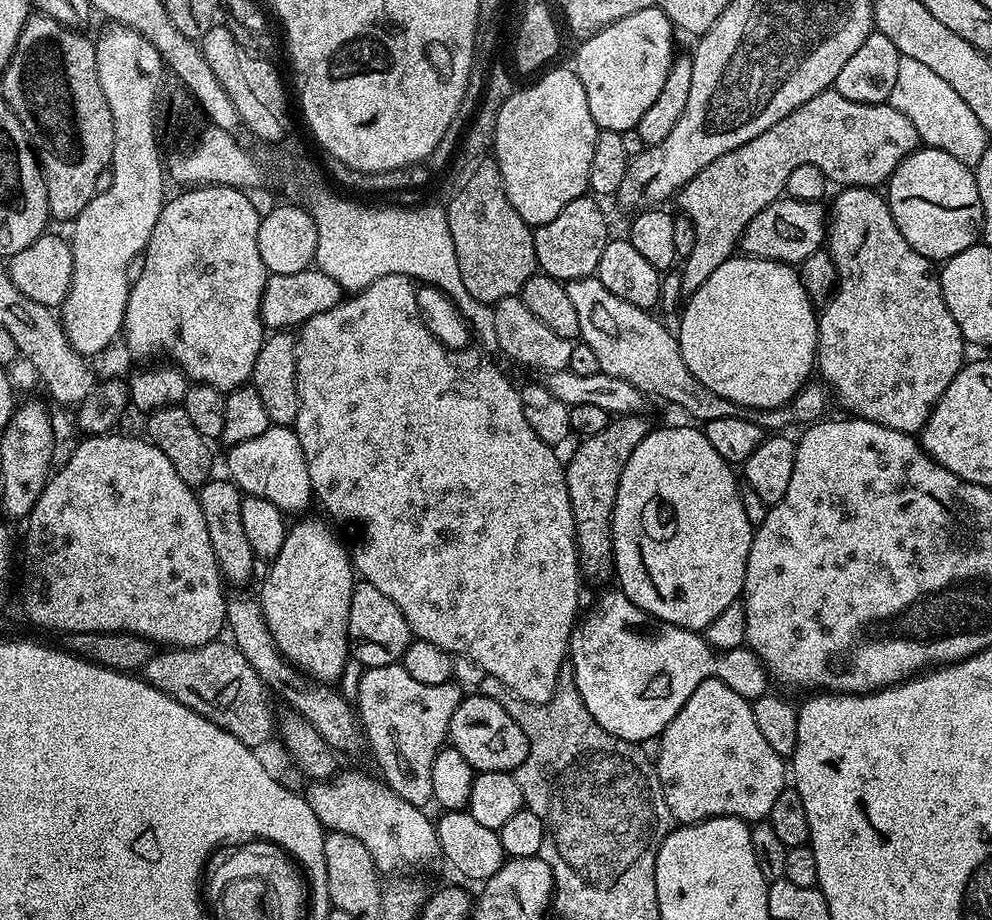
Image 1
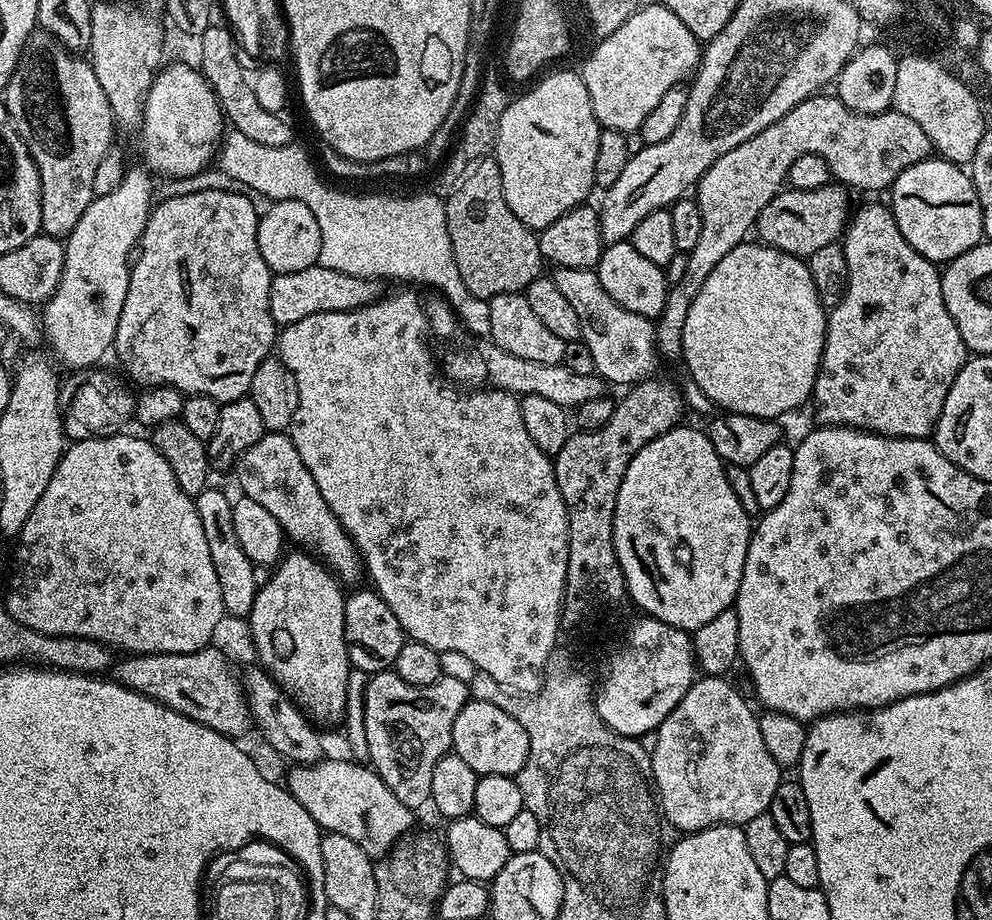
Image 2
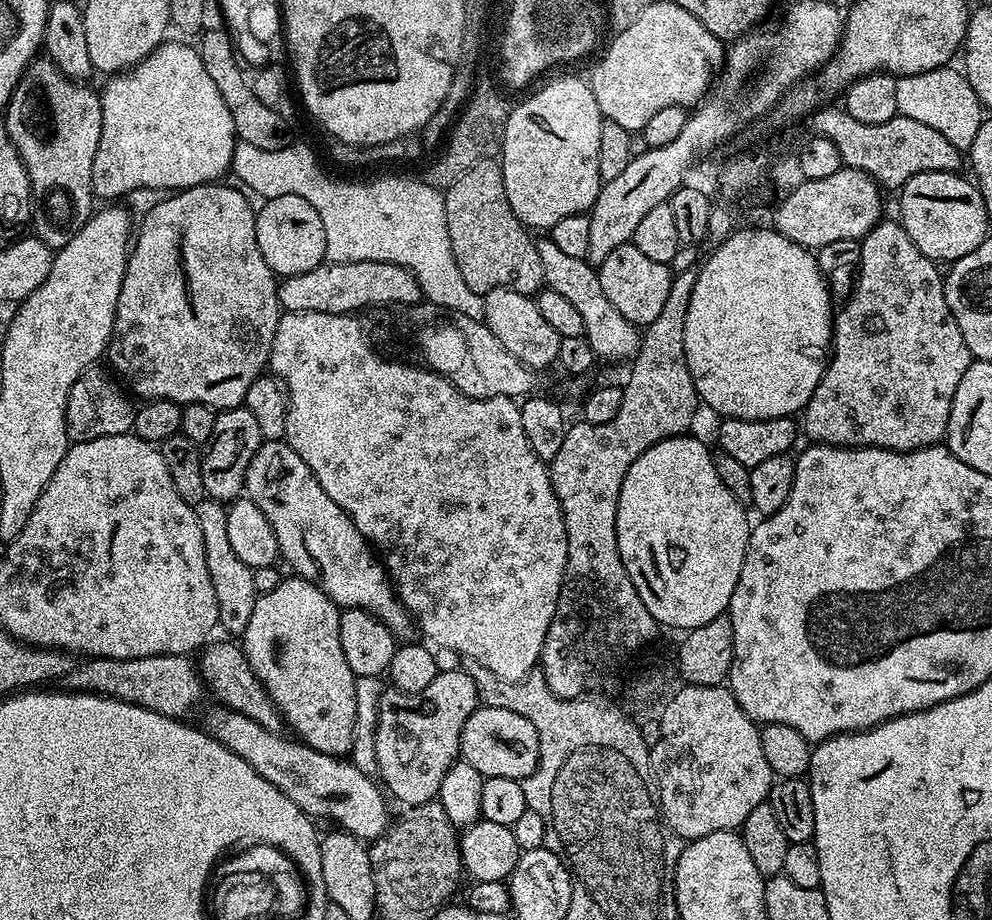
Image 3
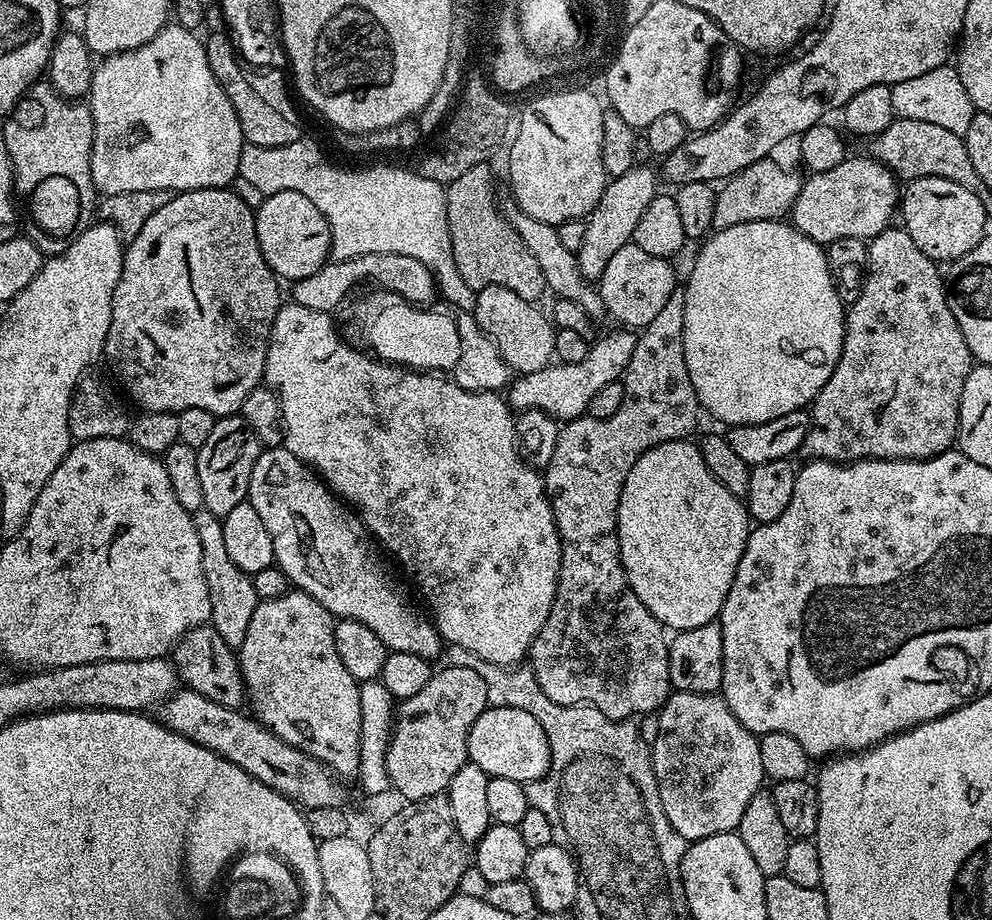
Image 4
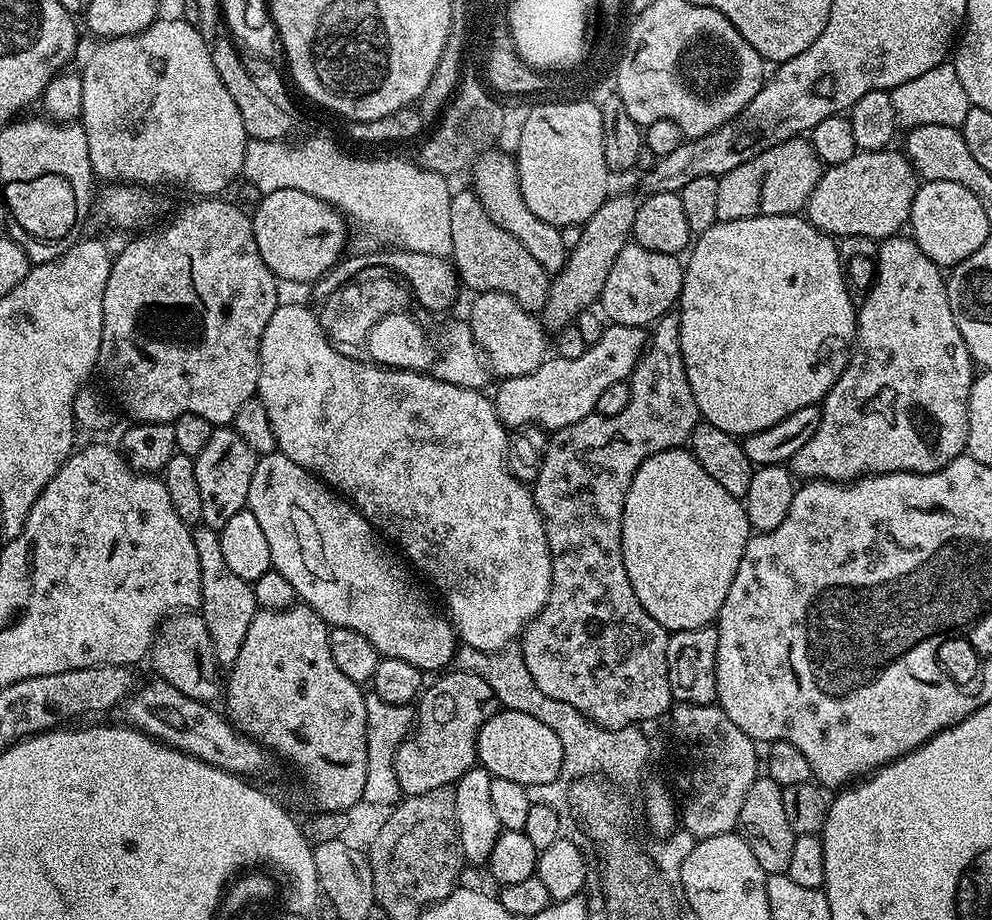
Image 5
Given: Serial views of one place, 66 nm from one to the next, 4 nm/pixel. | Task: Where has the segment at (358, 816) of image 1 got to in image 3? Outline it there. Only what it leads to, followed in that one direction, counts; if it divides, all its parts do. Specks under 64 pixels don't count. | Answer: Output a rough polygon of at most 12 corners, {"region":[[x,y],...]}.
{"region":[[215,707],[208,735],[294,806],[361,842],[390,823],[385,793],[322,754]]}

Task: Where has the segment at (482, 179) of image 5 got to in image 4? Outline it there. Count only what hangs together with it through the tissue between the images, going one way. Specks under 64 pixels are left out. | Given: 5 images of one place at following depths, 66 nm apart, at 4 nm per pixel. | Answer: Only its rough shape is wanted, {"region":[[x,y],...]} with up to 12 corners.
{"region":[[511,198],[503,214],[542,266],[547,291],[605,315],[556,225],[538,222]]}

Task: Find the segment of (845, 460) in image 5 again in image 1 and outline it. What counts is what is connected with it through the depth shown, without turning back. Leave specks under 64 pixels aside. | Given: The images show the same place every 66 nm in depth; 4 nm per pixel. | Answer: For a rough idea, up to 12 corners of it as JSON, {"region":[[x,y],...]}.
{"region":[[871,188],[837,192],[816,368],[848,411],[923,429],[966,341]]}

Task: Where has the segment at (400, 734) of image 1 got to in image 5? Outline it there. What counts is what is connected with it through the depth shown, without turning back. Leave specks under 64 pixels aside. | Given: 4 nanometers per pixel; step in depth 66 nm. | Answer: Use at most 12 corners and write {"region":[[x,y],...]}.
{"region":[[473,672],[423,689],[393,760],[404,796],[477,767],[498,710]]}

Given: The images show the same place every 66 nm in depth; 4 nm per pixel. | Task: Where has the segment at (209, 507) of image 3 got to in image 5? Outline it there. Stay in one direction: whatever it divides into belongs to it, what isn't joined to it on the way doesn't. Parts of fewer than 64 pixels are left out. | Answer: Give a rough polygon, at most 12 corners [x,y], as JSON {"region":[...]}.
{"region":[[217,529],[192,537],[202,574],[198,612],[217,665],[231,666],[258,611],[230,571]]}

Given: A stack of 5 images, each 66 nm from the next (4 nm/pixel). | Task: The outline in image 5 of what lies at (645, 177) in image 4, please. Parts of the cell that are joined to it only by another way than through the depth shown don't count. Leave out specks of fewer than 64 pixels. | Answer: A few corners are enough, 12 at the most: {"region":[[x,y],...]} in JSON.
{"region":[[609,195],[582,225],[542,313],[561,332],[599,301],[630,242],[637,197]]}

